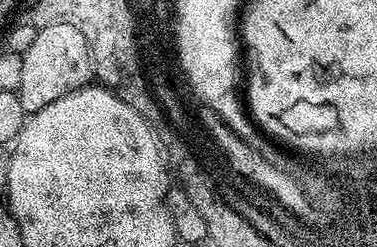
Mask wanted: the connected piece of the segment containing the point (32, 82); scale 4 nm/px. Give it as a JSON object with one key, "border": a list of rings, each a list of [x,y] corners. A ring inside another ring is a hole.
{"border":[[[52,23],[41,26],[33,37],[33,45],[23,55],[21,85],[18,92],[21,97],[21,109],[27,116],[53,105],[61,97],[79,91],[92,82],[92,60],[89,45],[83,43],[79,32],[71,27],[55,27]]]}

